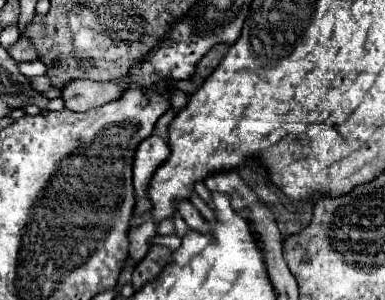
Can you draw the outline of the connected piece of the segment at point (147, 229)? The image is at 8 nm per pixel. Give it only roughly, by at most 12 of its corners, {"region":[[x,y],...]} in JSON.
{"region":[[155,223],[129,231],[129,255],[135,263],[145,257],[157,235]]}

